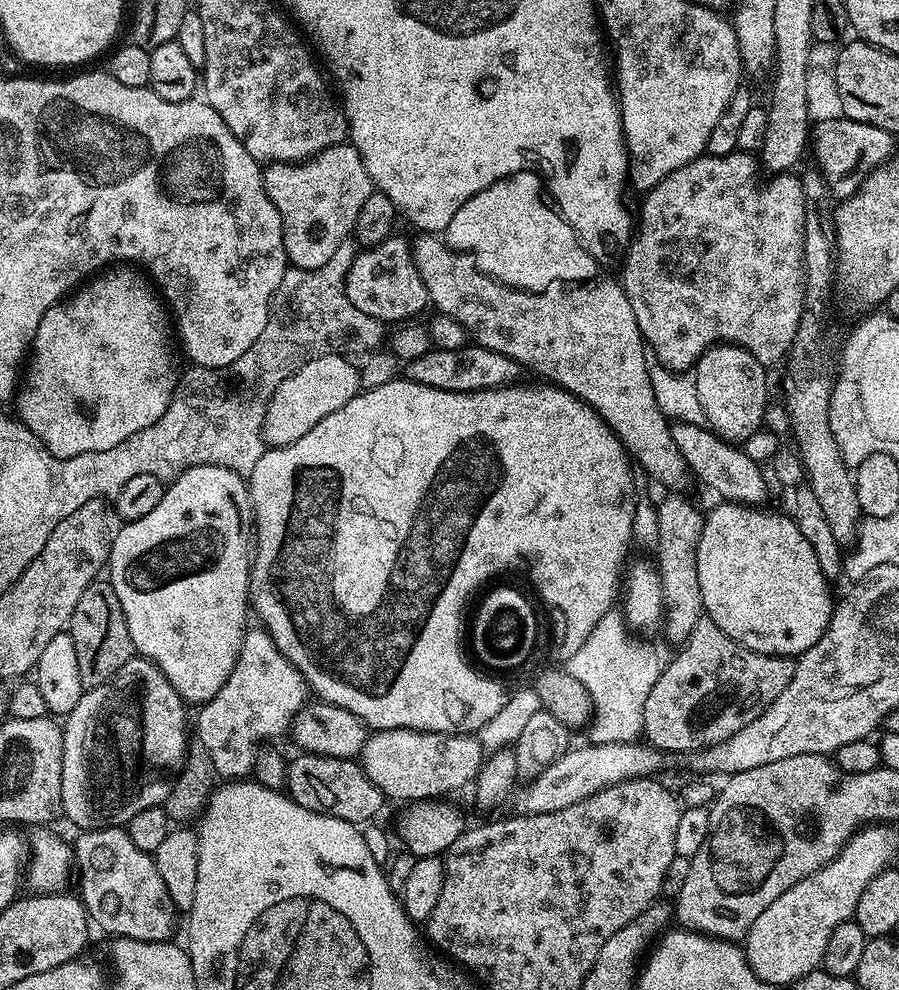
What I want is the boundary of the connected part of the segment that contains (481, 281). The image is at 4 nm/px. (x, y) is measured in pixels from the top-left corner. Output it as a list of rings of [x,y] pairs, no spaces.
[[[416,234],[416,237],[411,237],[412,258],[414,266],[418,266],[418,274],[422,278],[422,282],[426,286],[426,294],[428,295],[431,307],[435,309],[441,316],[449,316],[454,318],[454,322],[458,322],[464,327],[465,333],[469,337],[472,336],[477,345],[482,348],[489,348],[498,354],[506,354],[511,360],[515,360],[520,365],[521,369],[532,372],[537,372],[537,377],[543,378],[545,381],[551,382],[558,388],[564,388],[570,394],[574,394],[580,400],[584,400],[594,411],[596,411],[606,423],[612,427],[614,434],[623,442],[625,450],[628,451],[629,457],[637,465],[644,467],[644,472],[652,480],[657,480],[662,487],[668,488],[664,490],[684,490],[688,480],[690,481],[690,473],[686,466],[686,458],[682,458],[682,450],[678,450],[678,446],[672,437],[669,417],[664,415],[664,412],[658,406],[658,402],[654,398],[654,386],[650,382],[650,374],[646,366],[646,345],[643,336],[638,330],[638,322],[634,322],[634,310],[630,310],[630,302],[626,298],[623,287],[619,283],[616,284],[612,280],[604,280],[599,282],[589,283],[587,286],[568,286],[560,287],[553,286],[546,289],[544,292],[524,292],[516,288],[505,287],[499,281],[492,279],[485,273],[476,268],[476,264],[471,255],[465,254],[463,251],[450,249],[444,243],[443,239],[436,234]]]

